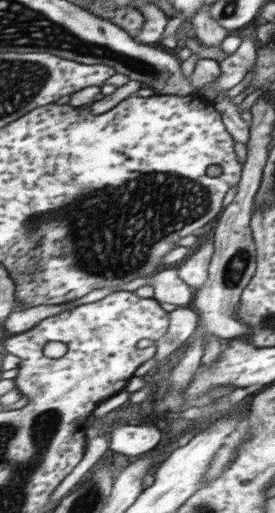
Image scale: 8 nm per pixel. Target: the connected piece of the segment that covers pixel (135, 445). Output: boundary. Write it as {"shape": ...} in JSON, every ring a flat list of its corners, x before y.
{"shape":[[125,425,113,427,110,432,110,453,119,455,139,455,156,449,161,441,161,433,152,425]]}

